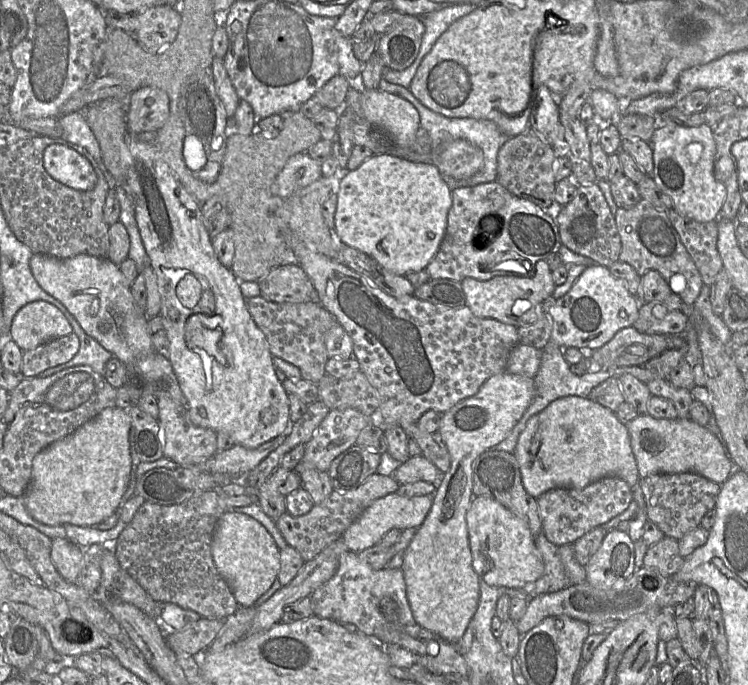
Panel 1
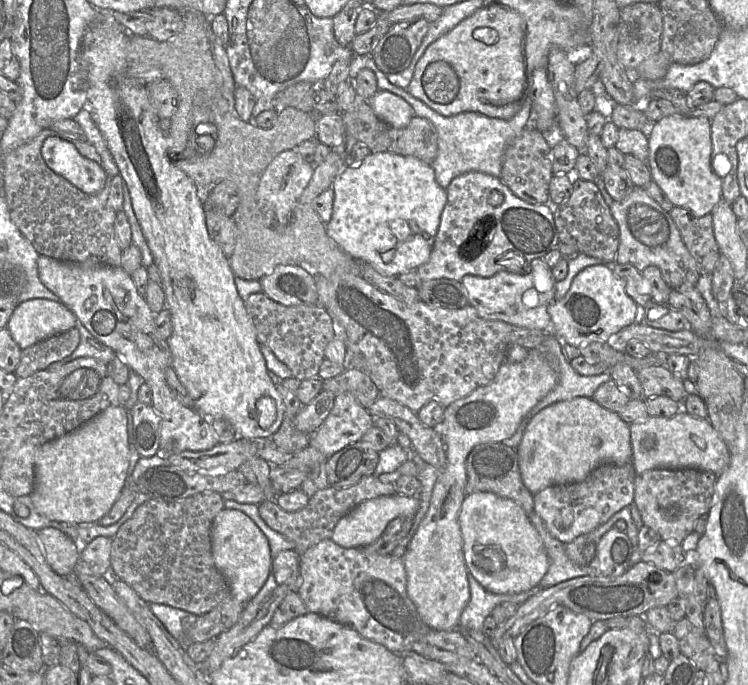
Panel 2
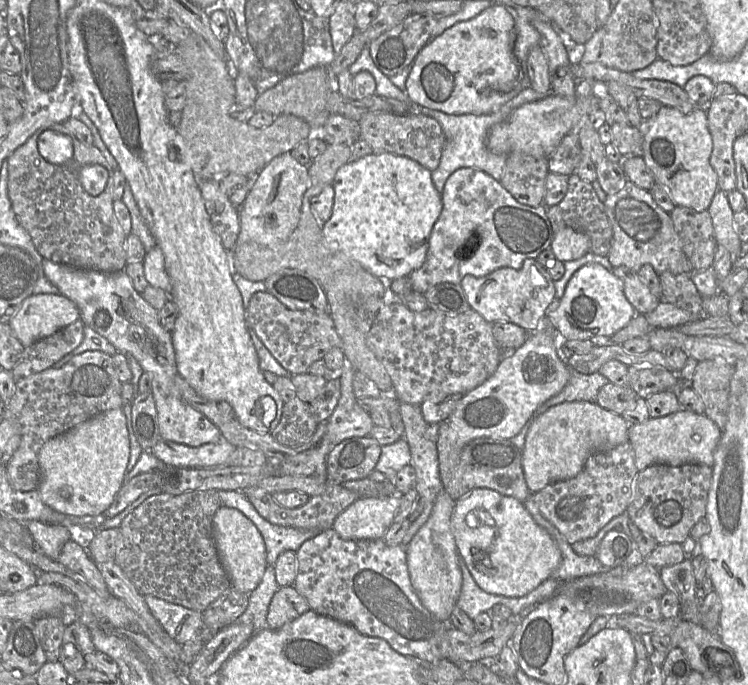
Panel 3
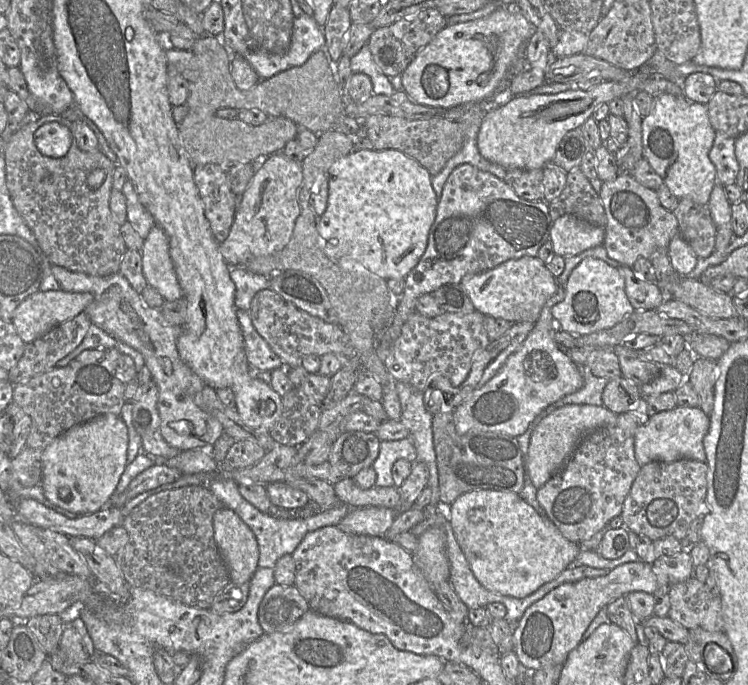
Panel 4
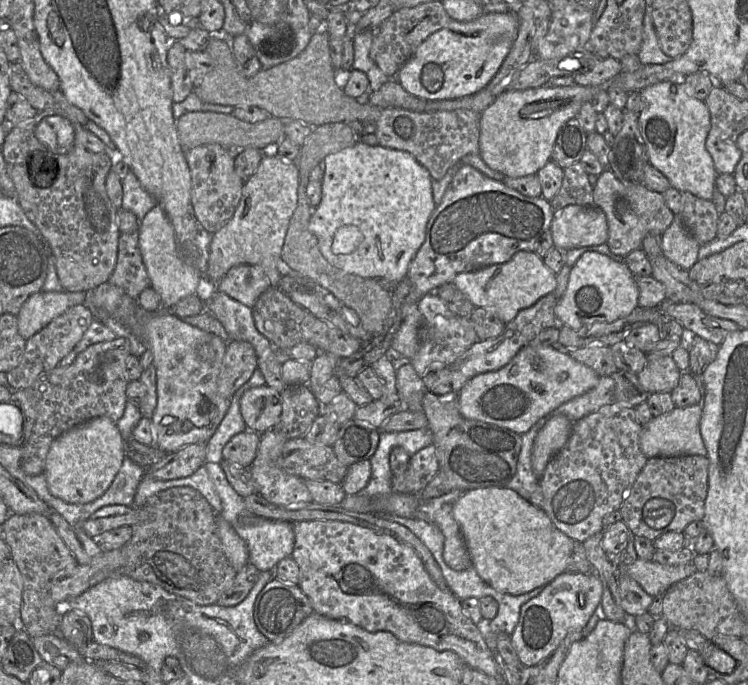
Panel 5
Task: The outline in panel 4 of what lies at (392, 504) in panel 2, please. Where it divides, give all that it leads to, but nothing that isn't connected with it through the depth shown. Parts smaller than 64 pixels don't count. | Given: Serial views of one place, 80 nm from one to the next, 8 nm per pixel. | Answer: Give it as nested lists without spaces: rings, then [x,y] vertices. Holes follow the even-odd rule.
[[[352,508],[337,526],[349,534],[384,537],[395,517],[396,511],[390,508]]]

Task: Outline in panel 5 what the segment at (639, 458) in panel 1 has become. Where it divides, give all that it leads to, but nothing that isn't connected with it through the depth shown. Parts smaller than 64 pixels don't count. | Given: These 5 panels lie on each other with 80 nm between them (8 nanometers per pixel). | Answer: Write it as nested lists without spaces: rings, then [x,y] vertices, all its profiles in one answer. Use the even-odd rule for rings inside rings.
[[[702,405],[675,407],[670,412],[653,417],[644,424],[640,433],[640,448],[647,459],[653,457],[676,457],[686,455],[707,456],[701,432]]]

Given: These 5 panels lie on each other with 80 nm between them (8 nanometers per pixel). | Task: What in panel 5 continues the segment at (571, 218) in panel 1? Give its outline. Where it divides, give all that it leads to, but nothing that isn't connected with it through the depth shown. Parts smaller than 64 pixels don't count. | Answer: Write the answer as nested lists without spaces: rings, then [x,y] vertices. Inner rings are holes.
[[[575,162],[563,169],[562,185],[557,194],[549,201],[554,213],[568,205],[594,205],[593,187],[588,181],[588,173],[581,162]]]

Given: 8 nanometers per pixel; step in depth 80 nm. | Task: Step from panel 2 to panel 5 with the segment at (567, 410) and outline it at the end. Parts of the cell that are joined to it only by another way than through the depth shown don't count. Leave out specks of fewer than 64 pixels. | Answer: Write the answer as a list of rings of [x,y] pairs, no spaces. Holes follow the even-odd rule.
[[[559,414],[550,418],[537,433],[532,449],[531,464],[537,478],[541,478],[549,461],[565,446],[573,422]]]

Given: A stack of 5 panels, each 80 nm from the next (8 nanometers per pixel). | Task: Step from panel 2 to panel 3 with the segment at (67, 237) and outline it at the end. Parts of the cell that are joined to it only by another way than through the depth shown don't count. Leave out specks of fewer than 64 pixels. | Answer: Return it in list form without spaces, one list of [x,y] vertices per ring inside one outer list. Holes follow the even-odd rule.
[[[42,126],[24,144],[15,149],[5,160],[8,169],[8,196],[15,216],[30,235],[38,253],[47,260],[78,269],[97,270],[105,273],[123,271],[126,266],[125,234],[114,217],[112,185],[114,168],[94,145],[80,142],[71,137],[73,158],[70,162],[56,165],[45,160],[38,151],[38,138],[50,126]],[[98,164],[108,173],[104,190],[98,196],[90,196],[79,180],[79,169]]]

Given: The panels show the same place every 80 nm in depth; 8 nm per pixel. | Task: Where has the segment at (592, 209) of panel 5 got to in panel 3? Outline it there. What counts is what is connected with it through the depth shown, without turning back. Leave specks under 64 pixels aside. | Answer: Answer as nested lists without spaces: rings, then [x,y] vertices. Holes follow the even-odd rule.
[[[565,227],[554,234],[551,248],[555,258],[562,262],[575,260],[590,252],[590,237],[571,227]]]

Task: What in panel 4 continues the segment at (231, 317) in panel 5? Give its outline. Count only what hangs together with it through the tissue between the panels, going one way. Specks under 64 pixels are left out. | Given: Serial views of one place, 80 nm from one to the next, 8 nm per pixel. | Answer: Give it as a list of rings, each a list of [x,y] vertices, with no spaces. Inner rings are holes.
[[[237,309],[237,319],[243,334],[244,347],[250,367],[253,370],[272,371],[285,367],[265,339],[253,326],[250,314]]]

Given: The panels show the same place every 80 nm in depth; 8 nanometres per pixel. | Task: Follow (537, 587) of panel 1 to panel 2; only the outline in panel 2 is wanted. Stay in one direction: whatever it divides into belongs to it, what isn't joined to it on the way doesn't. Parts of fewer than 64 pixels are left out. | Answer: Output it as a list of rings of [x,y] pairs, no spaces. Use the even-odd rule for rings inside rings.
[[[535,511],[528,516],[542,539],[549,558],[548,571],[539,583],[542,589],[590,574],[589,565],[580,566],[569,559],[565,552],[565,544],[549,533],[545,523]]]

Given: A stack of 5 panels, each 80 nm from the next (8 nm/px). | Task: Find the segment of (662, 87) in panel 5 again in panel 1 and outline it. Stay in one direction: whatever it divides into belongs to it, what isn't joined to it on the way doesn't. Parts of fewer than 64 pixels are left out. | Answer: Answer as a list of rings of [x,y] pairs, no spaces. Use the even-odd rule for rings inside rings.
[[[662,122],[655,129],[650,145],[653,151],[652,178],[673,202],[673,209],[697,222],[717,221],[727,190],[714,172],[716,145],[713,128],[704,123],[686,127],[675,122]]]

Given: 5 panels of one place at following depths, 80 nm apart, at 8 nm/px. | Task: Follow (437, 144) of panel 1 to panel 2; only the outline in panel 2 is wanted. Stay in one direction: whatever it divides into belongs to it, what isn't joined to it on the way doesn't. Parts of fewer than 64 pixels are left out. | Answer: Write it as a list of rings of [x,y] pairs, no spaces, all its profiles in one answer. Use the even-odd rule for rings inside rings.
[[[354,54],[349,71],[350,78],[357,77],[363,68],[368,68],[375,73],[379,90],[386,90],[400,96],[412,106],[417,116],[428,119],[435,126],[438,133],[438,152],[431,167],[437,183],[442,188],[446,189],[455,177],[471,171],[483,172],[500,178],[505,150],[528,126],[532,108],[530,97],[510,120],[492,118],[477,112],[462,112],[454,116],[444,116],[412,96],[407,90],[392,84],[386,74],[377,67],[371,54]]]

